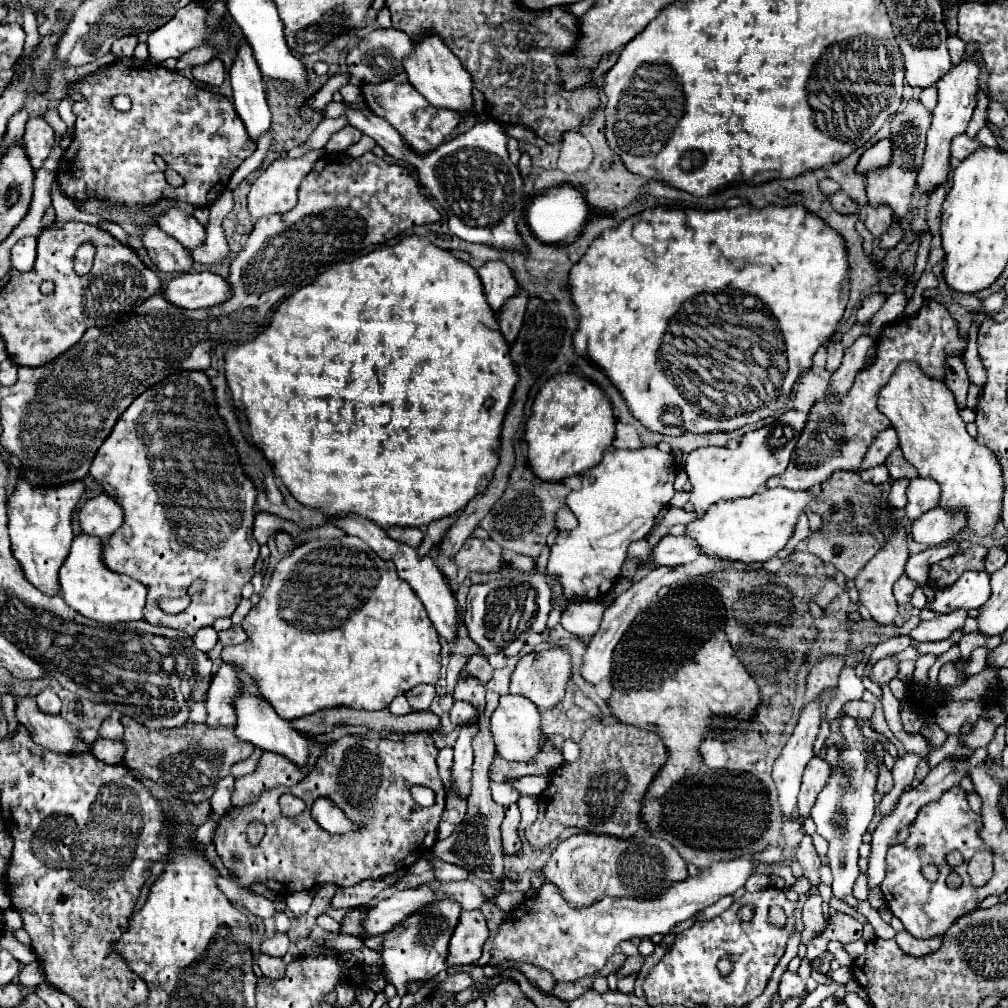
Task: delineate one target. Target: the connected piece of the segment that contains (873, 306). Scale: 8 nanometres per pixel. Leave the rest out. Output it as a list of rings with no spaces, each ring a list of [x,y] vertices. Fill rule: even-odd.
[[[870,293],[868,297],[864,297],[858,313],[856,313],[856,323],[860,325],[868,325],[870,319],[882,309],[882,305],[886,303],[888,295],[886,293]]]

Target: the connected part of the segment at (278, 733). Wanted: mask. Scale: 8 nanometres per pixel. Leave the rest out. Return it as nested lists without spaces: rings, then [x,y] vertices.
[[[242,691],[242,695],[234,701],[234,705],[236,705],[236,715],[238,715],[238,719],[236,719],[238,739],[248,741],[256,747],[266,747],[266,751],[284,755],[286,759],[296,763],[296,767],[308,765],[312,739],[308,735],[300,735],[300,731],[296,731],[288,719],[280,719],[268,701],[264,701],[258,695],[250,695],[248,691]]]

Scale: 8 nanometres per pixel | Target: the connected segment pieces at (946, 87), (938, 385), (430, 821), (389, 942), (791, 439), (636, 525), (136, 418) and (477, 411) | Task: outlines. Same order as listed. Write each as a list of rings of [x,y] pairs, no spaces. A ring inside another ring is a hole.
[[[964,57],[958,65],[954,65],[950,69],[948,75],[944,75],[944,79],[940,79],[936,83],[938,87],[938,105],[932,111],[932,123],[928,129],[928,137],[926,137],[926,151],[924,151],[924,161],[922,161],[922,169],[918,173],[918,185],[924,193],[930,193],[936,185],[944,183],[948,179],[950,173],[950,141],[952,137],[960,135],[966,131],[972,113],[976,109],[976,99],[978,99],[978,77],[980,77],[980,65],[970,59]]]
[[[902,363],[890,377],[890,383],[880,391],[878,407],[892,421],[906,461],[918,469],[920,477],[938,481],[942,489],[940,505],[952,513],[964,511],[966,529],[972,535],[992,535],[1000,523],[1000,507],[1004,499],[1002,467],[988,447],[976,443],[976,439],[968,435],[952,391],[942,381],[922,375],[916,365]]]
[[[368,731],[366,735],[346,735],[338,741],[324,741],[322,753],[314,765],[314,769],[300,779],[300,783],[292,787],[276,787],[262,793],[262,797],[248,807],[232,807],[220,821],[214,833],[214,845],[222,859],[222,863],[234,871],[240,879],[240,887],[250,887],[252,883],[264,883],[270,891],[290,895],[296,891],[306,891],[318,887],[322,883],[334,883],[338,887],[352,887],[362,879],[378,879],[400,869],[408,869],[418,859],[426,857],[438,839],[438,823],[444,811],[446,791],[440,783],[440,773],[436,769],[438,747],[432,741],[428,731],[418,731],[412,735],[396,735],[384,731]],[[412,785],[424,785],[434,789],[436,803],[430,809],[422,809],[414,803],[410,795]],[[282,793],[292,793],[306,803],[306,809],[298,817],[284,817],[278,809],[278,797]],[[330,797],[340,809],[344,809],[346,817],[364,825],[360,831],[350,831],[342,835],[332,835],[322,831],[322,827],[314,821],[310,809],[314,799]],[[260,821],[266,827],[266,833],[258,845],[248,843],[248,825]]]
[[[436,901],[430,907],[414,913],[410,919],[406,919],[404,923],[408,925],[408,929],[402,935],[390,935],[384,941],[384,949],[382,949],[382,973],[384,977],[396,985],[398,995],[406,993],[406,983],[414,981],[414,979],[434,979],[440,971],[448,969],[448,961],[446,961],[446,953],[448,953],[448,941],[450,935],[458,923],[460,917],[460,905],[456,901]]]
[[[786,411],[772,425],[764,425],[762,429],[748,431],[736,449],[728,447],[698,447],[690,451],[684,459],[684,469],[690,479],[690,503],[694,507],[696,517],[704,515],[704,511],[722,499],[736,497],[752,497],[766,481],[774,475],[784,473],[788,467],[788,459],[796,447],[800,431],[806,423],[806,413]]]
[[[640,447],[636,451],[608,449],[602,461],[584,473],[580,491],[568,495],[568,507],[578,517],[578,527],[560,531],[546,567],[550,575],[560,579],[566,603],[572,597],[600,599],[612,589],[630,543],[650,533],[654,517],[674,497],[674,475],[672,453],[658,447]]]
[[[184,371],[180,373],[180,377],[174,379],[164,379],[156,385],[152,385],[148,391],[144,391],[116,421],[116,427],[112,429],[112,433],[108,435],[108,439],[104,439],[104,443],[98,449],[98,455],[94,457],[92,465],[90,465],[90,475],[104,487],[104,491],[108,495],[112,495],[122,507],[124,507],[124,523],[122,527],[104,543],[104,563],[112,569],[112,571],[120,571],[130,575],[132,579],[140,581],[142,585],[146,585],[148,589],[148,603],[144,607],[144,619],[148,619],[152,625],[164,625],[164,627],[172,627],[178,629],[182,633],[186,633],[188,637],[194,637],[194,633],[202,627],[212,625],[218,617],[230,617],[234,613],[234,609],[238,607],[242,595],[242,587],[244,583],[248,583],[254,575],[254,563],[260,555],[260,545],[256,543],[254,535],[252,535],[252,525],[254,525],[254,515],[256,515],[256,495],[258,495],[258,487],[254,485],[254,481],[246,475],[244,465],[240,463],[238,451],[234,447],[234,441],[228,433],[228,427],[224,423],[224,419],[218,413],[218,405],[216,405],[216,397],[214,397],[214,387],[208,379],[208,375],[204,371]],[[194,579],[204,579],[206,585],[202,589],[202,593],[190,595],[190,583]],[[160,597],[190,597],[190,605],[186,607],[186,611],[178,613],[178,615],[168,615],[160,609],[158,599]]]
[[[418,235],[404,237],[394,247],[374,249],[350,263],[344,261],[330,267],[314,283],[284,299],[276,309],[270,327],[262,335],[228,349],[224,359],[234,405],[244,409],[254,445],[264,451],[264,457],[274,467],[274,473],[282,477],[282,483],[290,489],[294,499],[306,507],[322,511],[326,517],[342,513],[362,515],[382,529],[392,525],[422,527],[436,519],[456,515],[468,505],[468,501],[480,495],[488,483],[492,483],[492,475],[500,459],[500,427],[512,401],[516,379],[520,379],[516,375],[516,367],[512,367],[510,345],[504,343],[504,335],[500,335],[496,311],[488,307],[488,299],[484,299],[484,287],[480,287],[476,271],[450,251],[440,249]]]

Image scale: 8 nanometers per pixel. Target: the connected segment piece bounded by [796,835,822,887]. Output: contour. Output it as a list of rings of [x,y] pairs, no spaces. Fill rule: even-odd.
[[[804,835],[798,851],[796,851],[796,861],[800,863],[800,867],[804,869],[804,875],[810,879],[810,883],[814,887],[820,885],[820,867],[822,867],[822,861],[816,853],[816,847],[812,843],[812,837],[810,835]]]

